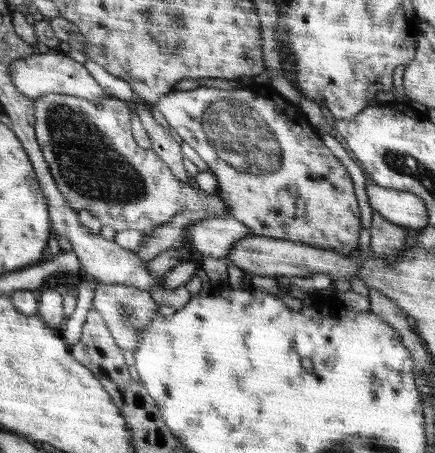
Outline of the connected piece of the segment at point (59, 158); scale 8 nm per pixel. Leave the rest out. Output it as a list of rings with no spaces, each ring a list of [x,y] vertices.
[[[53,93],[37,97],[35,104],[37,140],[41,140],[41,148],[45,148],[43,154],[45,160],[49,160],[49,168],[53,168],[57,189],[78,212],[87,210],[116,231],[155,230],[185,210],[206,210],[215,217],[230,214],[229,207],[219,196],[205,196],[205,192],[197,190],[192,181],[187,184],[179,182],[153,151],[135,143],[131,131],[133,108],[125,100],[107,94],[103,100],[93,102],[78,96]]]

